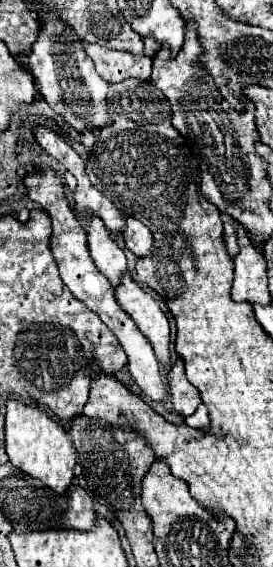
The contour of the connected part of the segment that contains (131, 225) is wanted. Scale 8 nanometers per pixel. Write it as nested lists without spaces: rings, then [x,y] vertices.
[[[126,216],[126,226],[122,230],[122,238],[126,248],[138,258],[148,256],[152,252],[152,232],[136,218]]]

